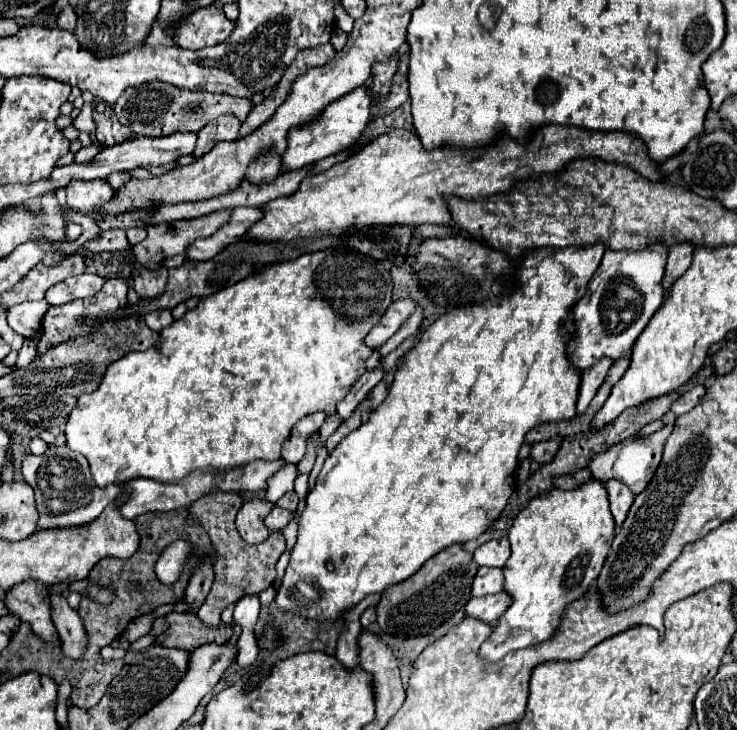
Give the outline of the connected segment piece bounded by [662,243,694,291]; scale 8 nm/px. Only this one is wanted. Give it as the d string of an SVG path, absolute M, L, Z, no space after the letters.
M678 243L670 247L670 255L668 255L668 263L666 263L666 275L664 275L664 289L668 291L674 283L674 279L678 279L692 263L692 251L694 245L692 243Z

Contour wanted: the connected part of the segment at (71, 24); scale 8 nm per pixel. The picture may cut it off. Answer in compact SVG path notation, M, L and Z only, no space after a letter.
M64 5L62 11L58 13L58 19L56 19L56 25L60 29L66 29L66 31L74 31L76 29L76 11L72 5Z

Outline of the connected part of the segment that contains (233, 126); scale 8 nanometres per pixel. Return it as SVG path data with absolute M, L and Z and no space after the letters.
M232 115L218 117L218 121L208 123L202 131L198 131L198 141L196 141L196 149L192 151L192 157L200 159L218 141L234 141L234 139L238 139L238 131L240 131L240 121L238 119L234 119Z

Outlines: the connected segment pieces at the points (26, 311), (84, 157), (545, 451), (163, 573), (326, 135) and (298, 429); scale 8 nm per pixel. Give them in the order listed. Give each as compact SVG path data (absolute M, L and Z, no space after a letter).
M46 301L24 302L15 305L8 311L8 325L14 331L18 331L18 334L30 338L41 328L41 321L46 311L48 311Z
M93 140L90 146L82 147L75 154L75 163L86 163L88 161L91 161L99 152L99 142L97 140Z
M562 437L548 439L548 441L540 441L540 443L532 445L532 453L530 453L530 457L532 457L534 461L542 463L542 465L544 465L544 463L550 463L550 461L554 459L556 449L560 447L560 443L562 443Z
M186 541L170 543L162 551L160 559L154 565L154 573L158 575L158 579L162 583L174 583L180 577L180 571L182 571L182 567L186 563L188 553L190 553L190 543L186 543Z
M358 87L358 91L350 91L350 95L344 95L342 99L336 99L334 103L326 105L326 109L310 123L292 127L288 131L288 137L286 137L288 147L282 153L282 167L286 171L302 169L304 165L316 163L316 161L330 157L330 155L336 155L336 153L352 147L354 143L358 143L366 125L370 123L372 99L368 97L368 93L370 93L370 89Z
M310 413L306 415L304 419L300 419L296 425L294 425L294 433L300 435L300 437L308 437L310 433L314 433L316 429L322 427L326 415L324 413Z

